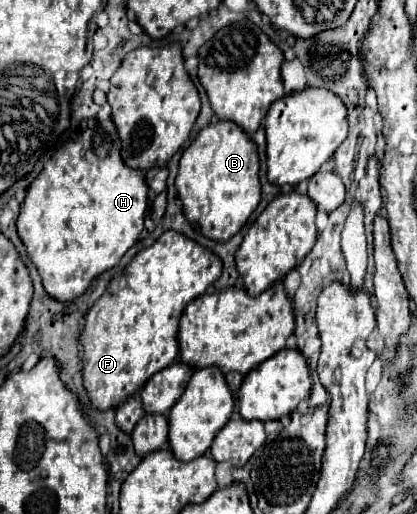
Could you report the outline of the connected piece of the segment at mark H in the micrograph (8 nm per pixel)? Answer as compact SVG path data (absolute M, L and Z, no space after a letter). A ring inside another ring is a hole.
M112 117L98 121L94 127L84 129L76 139L54 151L54 155L44 163L40 175L28 187L28 193L22 201L22 211L16 221L18 235L24 241L32 263L38 267L46 293L58 301L72 301L80 297L94 277L106 269L112 269L122 259L122 255L136 243L144 229L150 187L146 185L142 171L130 169L122 161L120 149L122 143ZM88 151L96 153L98 161L86 161Z

